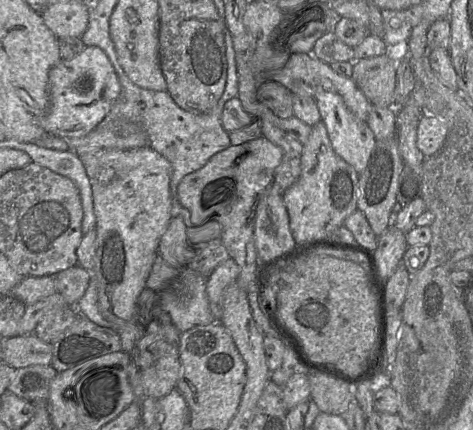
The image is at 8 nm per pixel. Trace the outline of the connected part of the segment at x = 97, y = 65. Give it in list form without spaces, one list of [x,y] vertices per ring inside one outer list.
[[[86,46],[75,57],[60,60],[49,72],[49,104],[40,118],[46,133],[64,139],[82,137],[95,129],[121,92],[117,74],[105,52]]]

